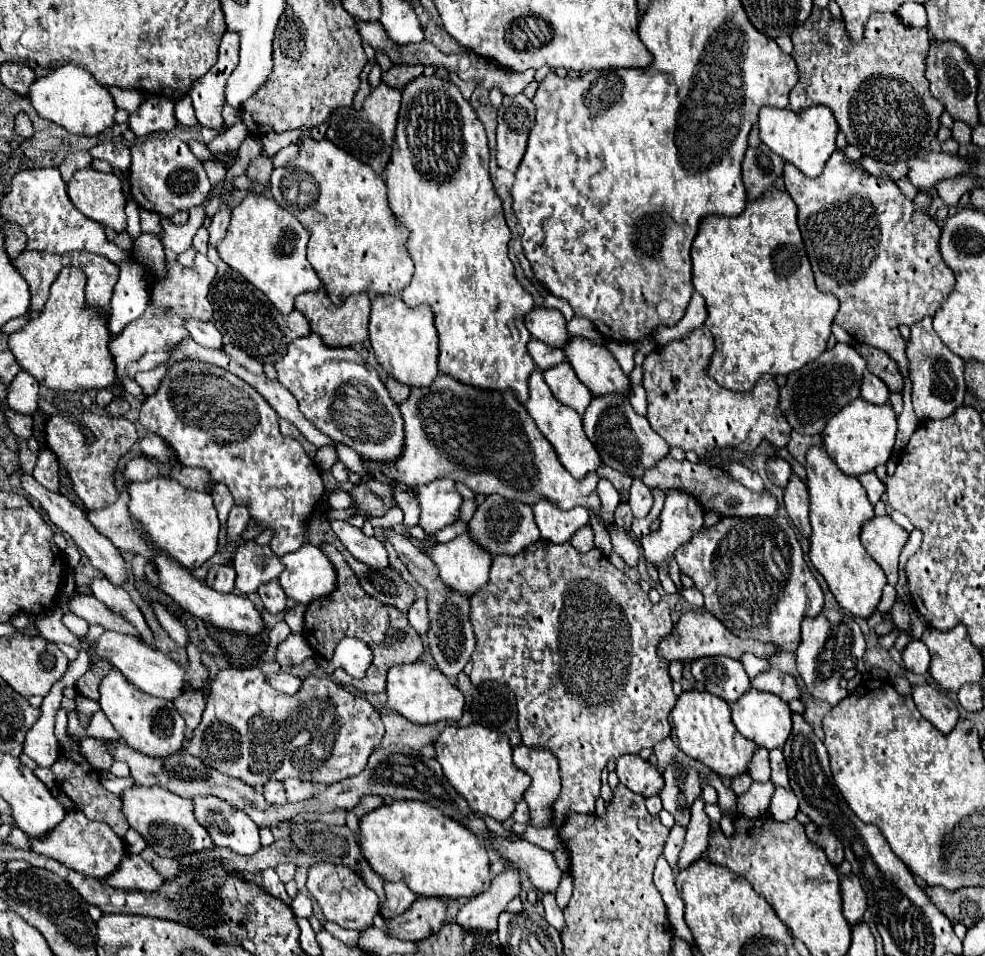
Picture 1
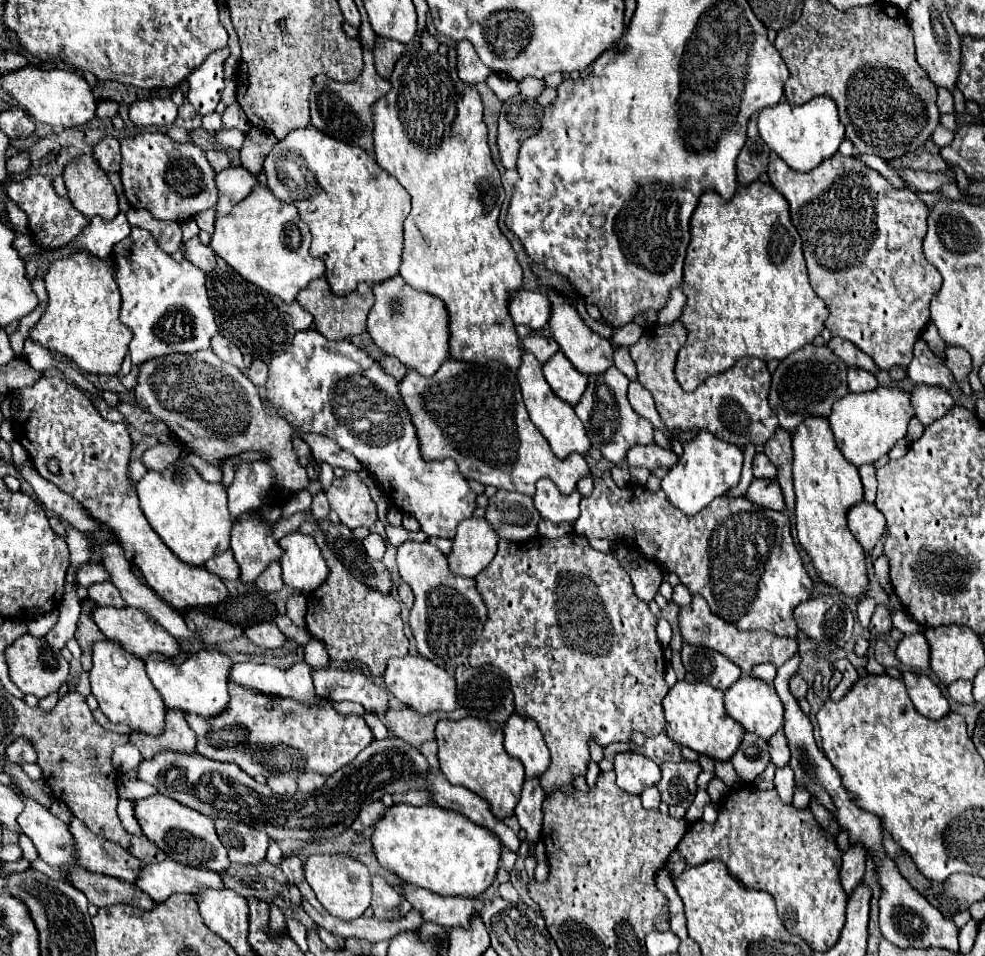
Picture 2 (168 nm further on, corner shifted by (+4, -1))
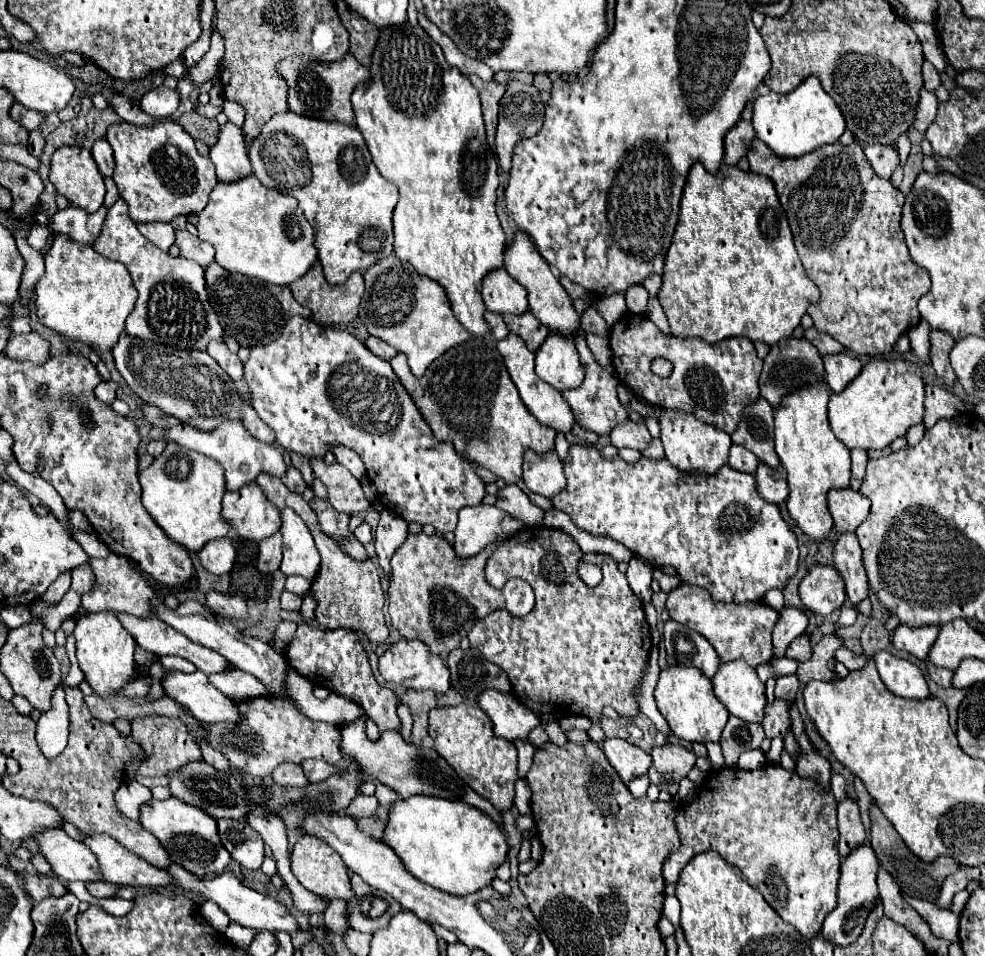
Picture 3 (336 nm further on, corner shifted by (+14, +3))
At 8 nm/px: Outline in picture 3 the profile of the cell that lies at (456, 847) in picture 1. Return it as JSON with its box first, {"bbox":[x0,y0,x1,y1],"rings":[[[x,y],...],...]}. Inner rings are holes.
{"bbox":[383,795,509,895],"rings":[[[415,795],[397,799],[383,829],[383,843],[403,861],[405,869],[435,889],[449,895],[469,895],[491,883],[495,869],[509,851],[507,839],[497,823],[475,807],[439,797]]]}

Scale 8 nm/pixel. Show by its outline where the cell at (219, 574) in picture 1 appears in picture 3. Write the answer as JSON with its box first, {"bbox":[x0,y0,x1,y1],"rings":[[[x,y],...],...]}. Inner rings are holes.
{"bbox":[197,537,235,575],"rings":[[[229,537],[209,541],[197,555],[201,565],[213,575],[225,575],[235,565],[235,547]]]}

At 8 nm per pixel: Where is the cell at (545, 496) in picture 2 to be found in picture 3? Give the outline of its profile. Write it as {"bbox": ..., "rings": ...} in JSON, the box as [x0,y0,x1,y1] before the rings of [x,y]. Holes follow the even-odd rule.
{"bbox":[523,453,567,499],"rings":[[[525,453],[523,481],[531,493],[543,495],[547,499],[553,499],[553,495],[561,493],[567,487],[563,463],[559,461],[557,453],[549,453],[549,457]]]}

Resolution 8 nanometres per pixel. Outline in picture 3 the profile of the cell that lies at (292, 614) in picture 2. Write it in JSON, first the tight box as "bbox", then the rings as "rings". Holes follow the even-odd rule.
{"bbox":[281,591,301,611],"rings":[[[283,591],[283,595],[281,595],[281,609],[285,609],[285,611],[299,611],[301,609],[301,597],[297,597],[297,595],[293,595],[293,593],[289,593],[289,591]]]}

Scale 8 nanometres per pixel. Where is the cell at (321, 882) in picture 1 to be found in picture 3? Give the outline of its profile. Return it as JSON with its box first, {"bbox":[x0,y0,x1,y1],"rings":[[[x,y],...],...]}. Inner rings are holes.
{"bbox":[291,835,353,903],"rings":[[[303,835],[291,853],[291,871],[295,873],[295,877],[299,879],[299,883],[309,889],[311,893],[319,895],[319,897],[327,897],[329,901],[333,899],[343,899],[345,903],[349,903],[353,899],[353,889],[351,889],[351,879],[349,879],[349,871],[345,867],[345,863],[341,861],[341,855],[335,849],[329,849],[329,845],[325,845],[325,841],[321,841],[319,837],[313,835]]]}

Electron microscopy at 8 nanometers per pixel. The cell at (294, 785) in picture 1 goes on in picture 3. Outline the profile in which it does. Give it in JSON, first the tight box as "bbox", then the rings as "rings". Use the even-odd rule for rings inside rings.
{"bbox":[301,759,339,783],"rings":[[[309,759],[309,761],[303,761],[301,767],[303,767],[305,777],[307,777],[311,783],[323,781],[325,777],[331,777],[333,773],[339,771],[337,767],[333,767],[333,765],[329,765],[329,763],[323,763],[323,761],[311,761],[311,759]]]}

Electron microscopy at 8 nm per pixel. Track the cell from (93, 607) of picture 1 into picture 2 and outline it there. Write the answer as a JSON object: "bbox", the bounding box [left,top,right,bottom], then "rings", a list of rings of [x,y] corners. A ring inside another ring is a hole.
{"bbox":[91,607,181,657],"rings":[[[95,607],[91,613],[93,621],[99,625],[99,629],[103,631],[105,637],[119,641],[119,645],[129,651],[135,653],[137,657],[149,657],[151,653],[159,653],[163,657],[175,657],[181,653],[181,647],[177,643],[177,639],[173,635],[169,635],[159,623],[151,623],[151,619],[147,617],[147,613],[143,613],[143,609],[135,609],[135,607],[123,607],[123,609],[115,609],[115,607]]]}

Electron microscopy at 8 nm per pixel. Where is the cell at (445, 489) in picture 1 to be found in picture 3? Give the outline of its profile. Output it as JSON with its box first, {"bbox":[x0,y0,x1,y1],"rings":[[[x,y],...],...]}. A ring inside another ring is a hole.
{"bbox":[245,315,485,533],"rings":[[[301,315],[291,317],[277,341],[251,349],[251,357],[245,363],[245,381],[249,385],[251,405],[275,431],[277,443],[283,449],[303,453],[305,457],[323,457],[335,443],[353,449],[365,463],[367,477],[375,485],[379,501],[405,521],[433,525],[437,533],[453,531],[459,509],[479,505],[485,495],[485,483],[477,477],[473,463],[457,455],[447,441],[439,443],[431,437],[429,425],[425,425],[417,407],[413,407],[391,365],[345,331],[321,327]]]}

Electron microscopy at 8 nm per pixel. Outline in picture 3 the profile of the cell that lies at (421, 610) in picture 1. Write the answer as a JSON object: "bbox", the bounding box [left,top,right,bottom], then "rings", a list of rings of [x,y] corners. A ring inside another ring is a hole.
{"bbox":[375,509,407,581],"rings":[[[385,509],[379,519],[377,533],[375,533],[375,549],[377,549],[379,567],[385,573],[387,581],[391,581],[391,577],[389,577],[391,557],[393,557],[395,549],[405,541],[405,537],[407,537],[407,523],[403,519],[399,519],[397,513]]]}

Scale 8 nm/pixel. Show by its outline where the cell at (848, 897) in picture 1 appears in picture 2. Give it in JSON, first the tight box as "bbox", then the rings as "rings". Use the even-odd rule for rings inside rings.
{"bbox":[841,845,867,893],"rings":[[[851,845],[843,853],[843,865],[841,865],[841,883],[847,893],[851,893],[861,881],[865,873],[865,861],[867,861],[867,849],[863,845]]]}

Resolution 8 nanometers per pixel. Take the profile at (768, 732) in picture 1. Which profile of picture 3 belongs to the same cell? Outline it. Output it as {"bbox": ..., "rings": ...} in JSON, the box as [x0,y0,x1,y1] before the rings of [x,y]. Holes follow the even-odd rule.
{"bbox":[713,661,765,723],"rings":[[[745,661],[721,663],[713,677],[717,699],[727,711],[743,721],[761,723],[765,715],[765,685],[759,681],[755,669]]]}

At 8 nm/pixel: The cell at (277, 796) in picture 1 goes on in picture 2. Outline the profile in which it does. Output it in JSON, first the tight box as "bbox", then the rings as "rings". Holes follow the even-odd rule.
{"bbox":[267,775,297,797],"rings":[[[275,775],[275,777],[269,777],[267,779],[267,785],[275,791],[275,793],[279,793],[279,795],[287,795],[287,797],[291,797],[295,791],[297,791],[297,781],[293,779],[293,777],[289,777],[289,775]]]}

